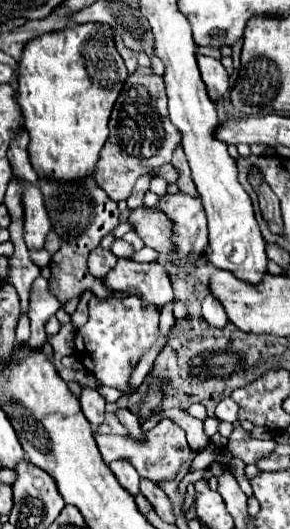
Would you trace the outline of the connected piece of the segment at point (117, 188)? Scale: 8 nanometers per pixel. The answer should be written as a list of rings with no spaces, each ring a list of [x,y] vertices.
[[[139,66],[133,74],[127,76],[123,92],[113,106],[109,120],[109,144],[105,144],[101,150],[93,178],[111,200],[127,200],[137,178],[151,174],[163,164],[169,164],[179,144],[181,132],[171,124],[167,114],[167,92],[163,76],[153,74],[151,68]]]

